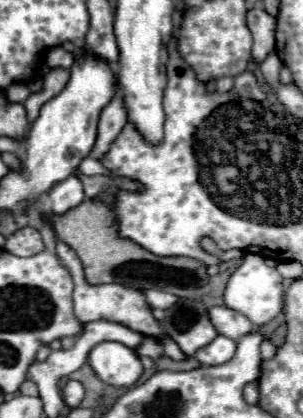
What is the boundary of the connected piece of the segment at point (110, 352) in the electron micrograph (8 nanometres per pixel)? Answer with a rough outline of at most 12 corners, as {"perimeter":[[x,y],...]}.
{"perimeter":[[99,343],[89,363],[113,387],[143,375],[139,355],[121,343]]}

